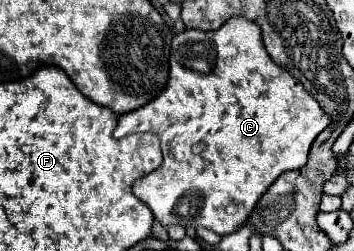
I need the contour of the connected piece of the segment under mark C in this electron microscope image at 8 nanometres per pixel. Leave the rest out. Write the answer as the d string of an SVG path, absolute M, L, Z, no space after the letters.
M232 17L216 31L184 29L174 37L166 89L148 105L120 115L114 137L122 139L136 131L152 131L160 137L164 163L132 187L134 195L150 207L156 221L164 227L206 227L218 235L228 235L246 223L258 199L282 173L306 165L312 141L328 125L326 111L294 75L286 73L266 53L258 25Z

